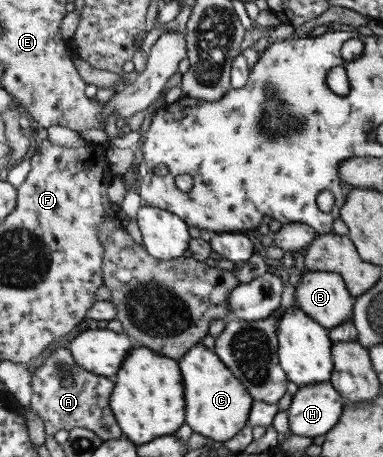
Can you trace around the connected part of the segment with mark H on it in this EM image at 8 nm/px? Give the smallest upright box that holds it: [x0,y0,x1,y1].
[286,383,342,437]

